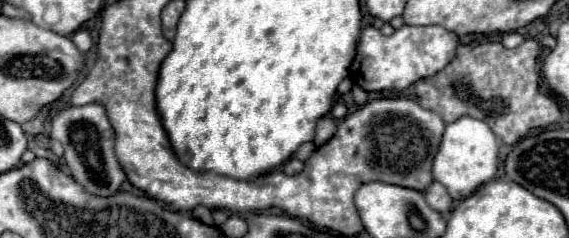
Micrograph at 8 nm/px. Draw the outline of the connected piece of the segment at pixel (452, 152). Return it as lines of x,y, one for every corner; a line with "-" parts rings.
460,117
454,123
446,125
436,161
434,161
434,179
440,181
452,199
464,199
474,193
480,185
494,179
498,171
498,139
488,127
488,123
472,117

